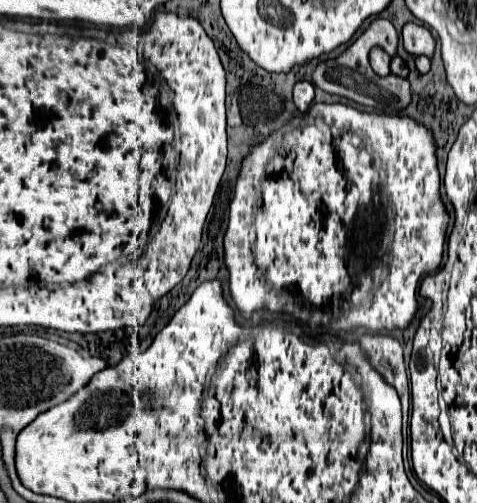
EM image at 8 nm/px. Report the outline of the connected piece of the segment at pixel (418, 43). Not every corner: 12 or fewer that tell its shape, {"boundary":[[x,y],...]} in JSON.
{"boundary":[[406,23],[404,49],[432,57],[434,37],[424,25]]}

